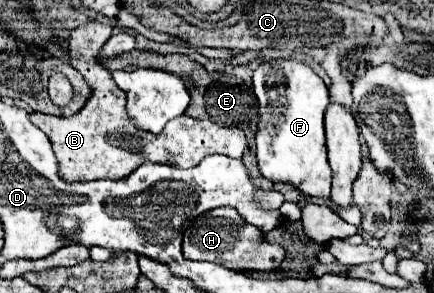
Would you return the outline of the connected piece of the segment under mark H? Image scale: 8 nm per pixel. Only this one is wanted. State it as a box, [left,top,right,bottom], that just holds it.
[182,207,284,271]

